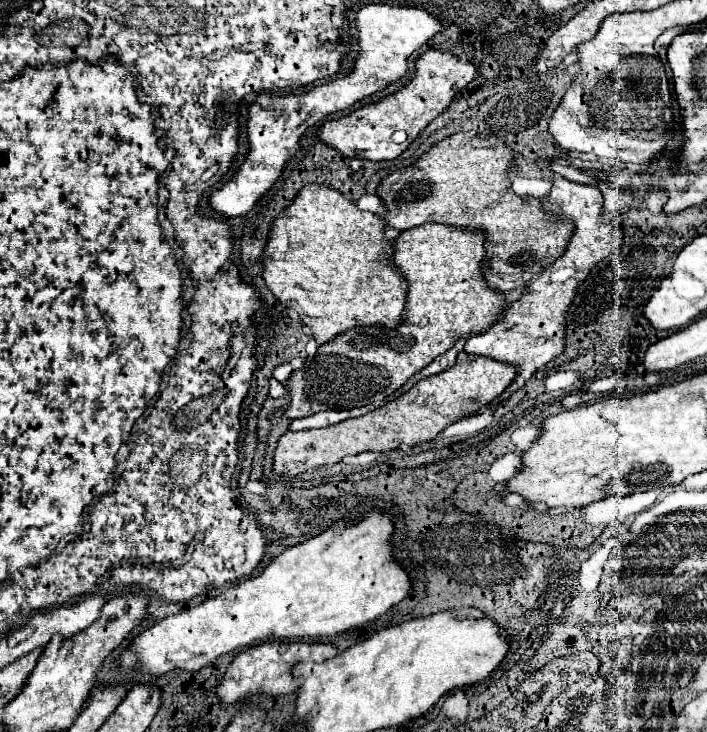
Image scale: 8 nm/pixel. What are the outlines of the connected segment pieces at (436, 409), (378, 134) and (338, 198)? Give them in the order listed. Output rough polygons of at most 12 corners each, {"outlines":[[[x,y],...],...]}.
{"outlines":[[[458,354],[454,368],[360,418],[286,432],[274,472],[416,446],[488,406],[518,368]],[[450,52],[416,60],[410,84],[324,122],[348,158],[394,160],[478,70]],[[306,184],[262,276],[318,344],[402,324],[382,218]]]}

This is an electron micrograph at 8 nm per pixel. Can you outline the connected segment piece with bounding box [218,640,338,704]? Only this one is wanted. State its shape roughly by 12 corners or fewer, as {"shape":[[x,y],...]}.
{"shape":[[266,642],[234,656],[224,704],[296,693],[292,668],[334,658],[328,643]]}

